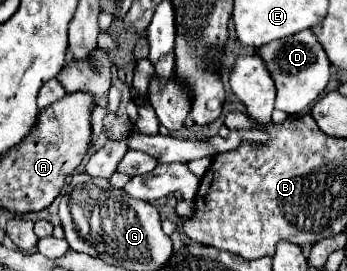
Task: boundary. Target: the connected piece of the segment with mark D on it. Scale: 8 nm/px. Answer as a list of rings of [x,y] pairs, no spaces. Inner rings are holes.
[[[302,31],[302,33],[286,37],[286,39],[266,43],[258,49],[258,55],[264,59],[266,69],[270,71],[270,75],[274,79],[276,109],[284,111],[290,117],[296,117],[306,107],[314,105],[328,85],[330,61],[328,61],[322,45],[318,43],[318,39],[314,37],[312,31]]]

